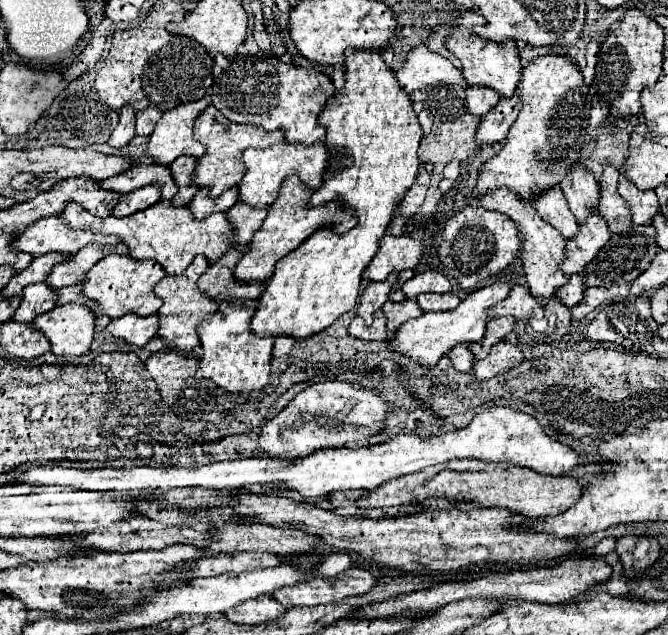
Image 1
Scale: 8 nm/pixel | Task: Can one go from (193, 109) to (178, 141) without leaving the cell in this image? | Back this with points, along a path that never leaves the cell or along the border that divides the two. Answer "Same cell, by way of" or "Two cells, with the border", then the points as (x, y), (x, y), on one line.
Same cell, by way of (178, 121)

